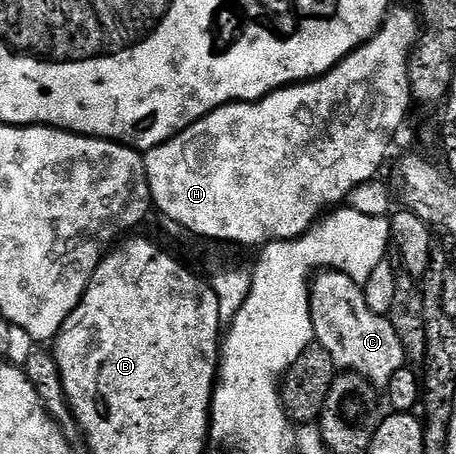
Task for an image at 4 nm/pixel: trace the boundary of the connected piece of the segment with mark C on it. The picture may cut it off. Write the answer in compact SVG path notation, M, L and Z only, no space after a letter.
M326 269L310 281L309 305L316 343L331 355L334 367L354 372L378 388L389 384L396 370L406 367L408 356L395 328L386 316L375 314L369 306L362 285L349 275Z

